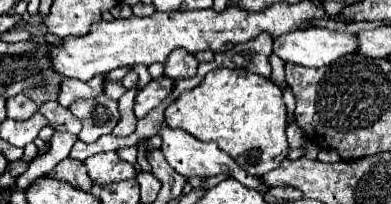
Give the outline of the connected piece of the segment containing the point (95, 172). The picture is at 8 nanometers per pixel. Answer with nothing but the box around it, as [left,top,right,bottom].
[84,151,136,183]

